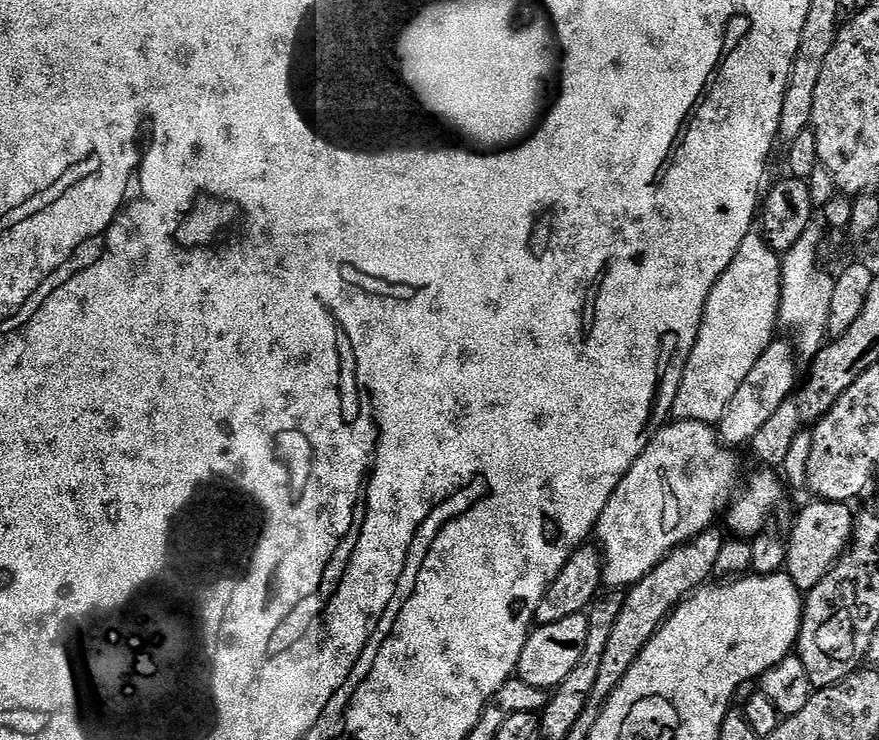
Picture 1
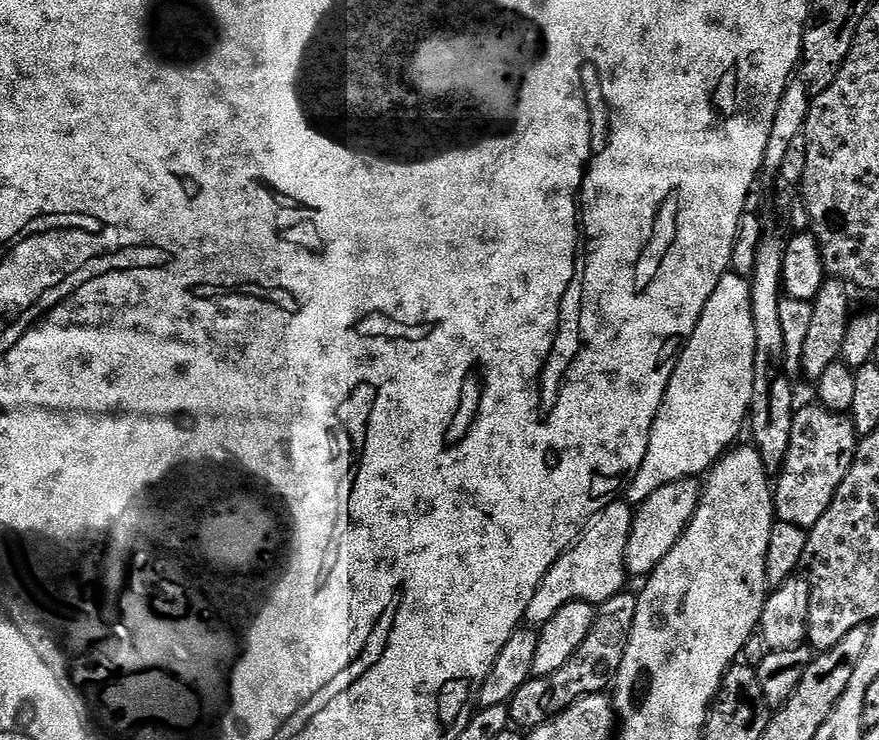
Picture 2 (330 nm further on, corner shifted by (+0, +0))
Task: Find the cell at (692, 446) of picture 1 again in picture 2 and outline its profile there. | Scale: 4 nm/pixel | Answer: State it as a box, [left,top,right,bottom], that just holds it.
[524,502,634,626]

